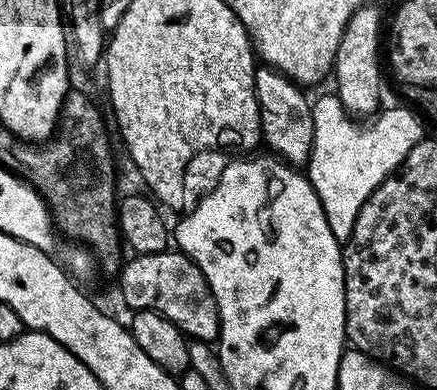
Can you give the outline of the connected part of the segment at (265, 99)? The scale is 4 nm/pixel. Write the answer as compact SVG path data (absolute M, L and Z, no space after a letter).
M260 65L256 68L256 96L260 110L260 134L262 143L271 154L285 163L300 169L305 166L314 145L314 117L309 96L304 96L305 88L288 79L273 67Z

